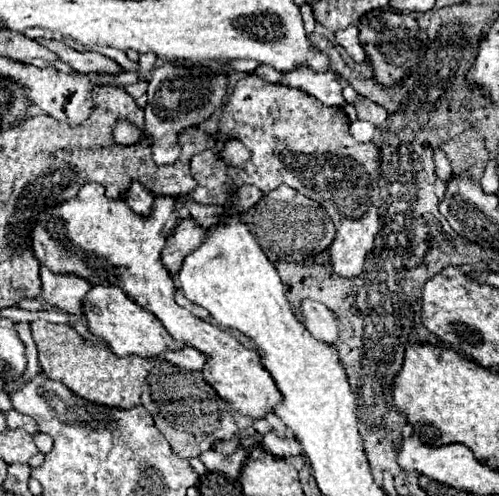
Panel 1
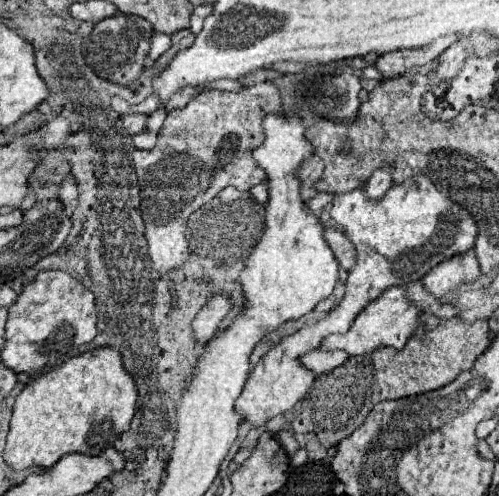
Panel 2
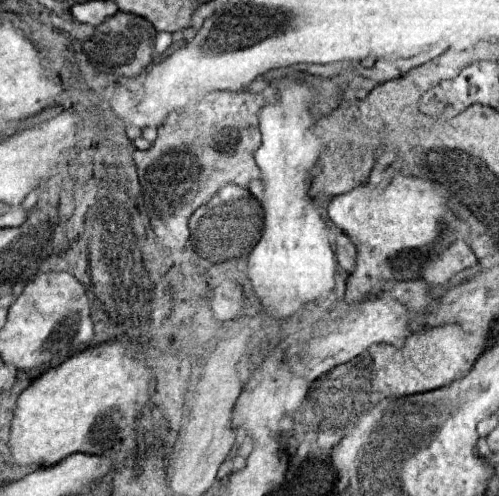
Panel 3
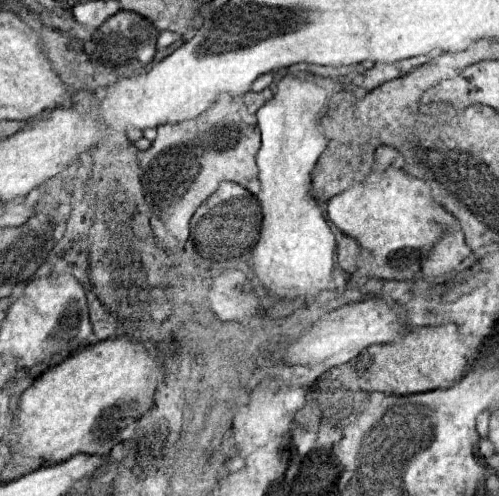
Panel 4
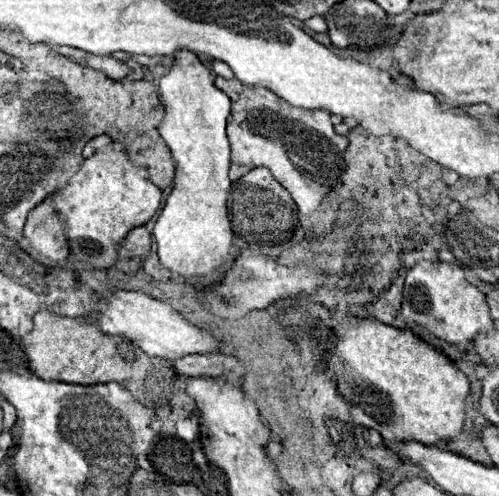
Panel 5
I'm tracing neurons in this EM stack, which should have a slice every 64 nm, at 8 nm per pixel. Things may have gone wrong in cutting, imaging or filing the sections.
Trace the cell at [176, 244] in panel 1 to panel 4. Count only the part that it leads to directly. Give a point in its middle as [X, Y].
[349, 254]

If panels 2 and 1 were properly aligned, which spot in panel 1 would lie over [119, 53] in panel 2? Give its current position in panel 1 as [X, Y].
[387, 45]

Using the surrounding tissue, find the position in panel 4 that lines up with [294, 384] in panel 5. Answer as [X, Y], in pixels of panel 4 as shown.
[196, 397]

